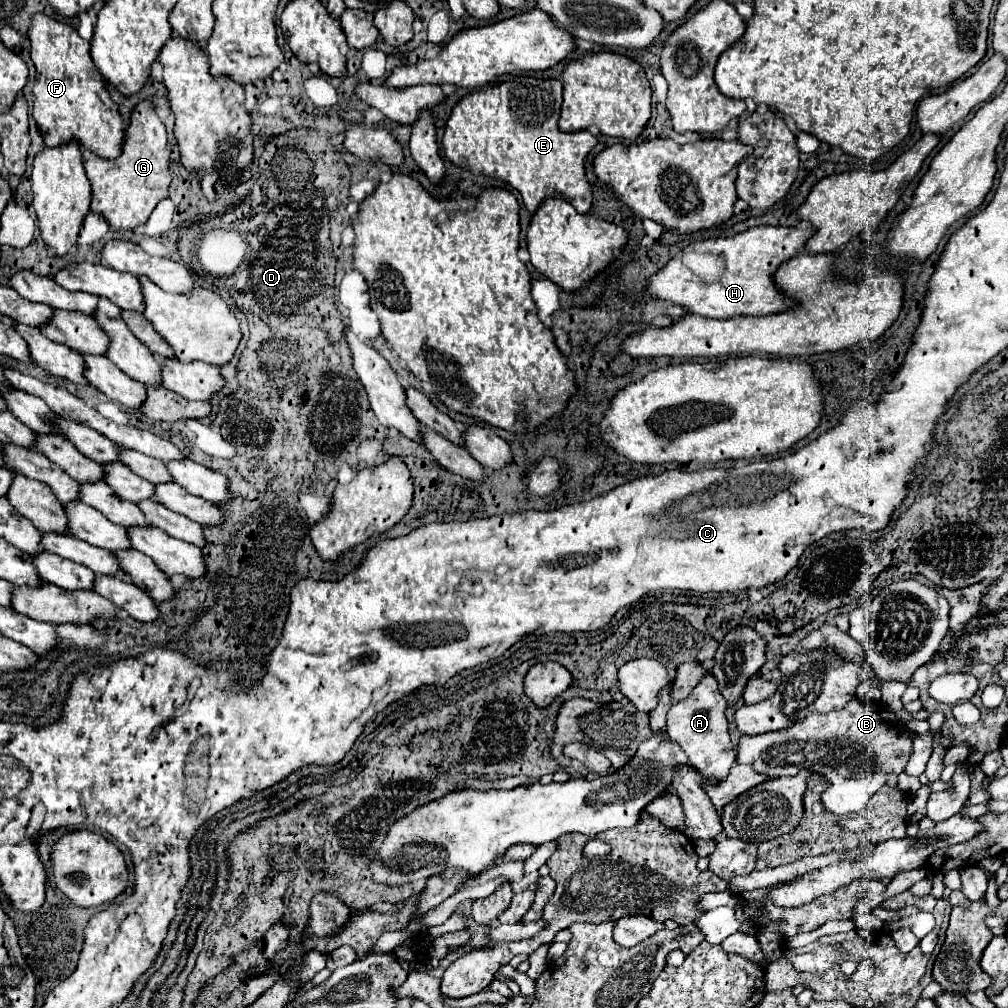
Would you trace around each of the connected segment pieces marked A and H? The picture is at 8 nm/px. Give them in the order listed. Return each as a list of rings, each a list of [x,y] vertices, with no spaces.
[[[708,672],[702,676],[702,680],[696,684],[696,688],[690,692],[686,700],[672,704],[666,716],[666,730],[670,740],[686,752],[690,764],[702,774],[704,780],[710,782],[726,778],[728,770],[736,762],[736,754],[728,736],[728,720],[724,712],[726,712],[726,698],[720,694],[716,676]]]
[[[754,226],[726,238],[710,238],[710,240],[694,242],[686,248],[722,256],[726,266],[724,274],[712,282],[706,282],[696,274],[692,274],[692,270],[688,270],[682,264],[680,256],[672,256],[662,270],[658,270],[646,280],[644,292],[656,300],[682,306],[688,314],[700,314],[706,318],[732,318],[740,314],[760,316],[760,314],[774,314],[786,310],[794,304],[782,292],[778,292],[778,288],[772,282],[772,274],[784,260],[796,256],[810,236],[812,236],[810,228]]]

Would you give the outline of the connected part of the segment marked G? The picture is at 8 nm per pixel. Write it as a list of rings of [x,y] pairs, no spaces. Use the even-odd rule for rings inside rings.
[[[152,100],[136,104],[130,116],[130,126],[122,144],[122,154],[114,160],[100,158],[94,152],[84,150],[84,168],[92,182],[92,204],[90,208],[102,214],[114,230],[132,230],[146,224],[154,206],[168,194],[170,184],[170,152],[166,146],[166,128],[156,116]]]

